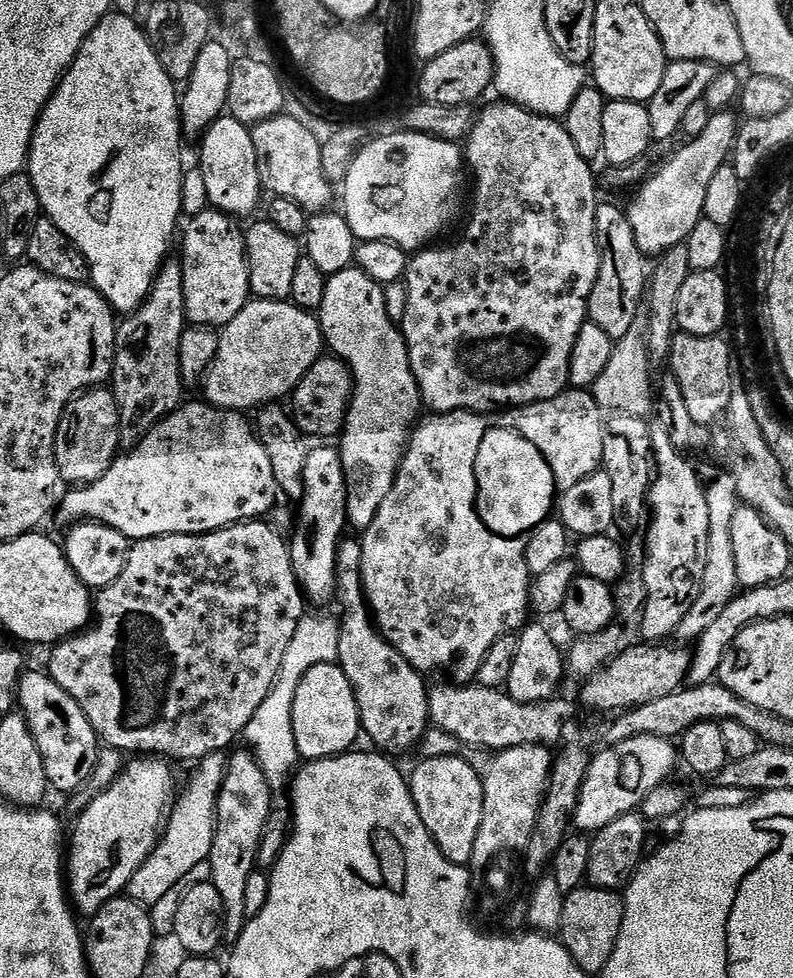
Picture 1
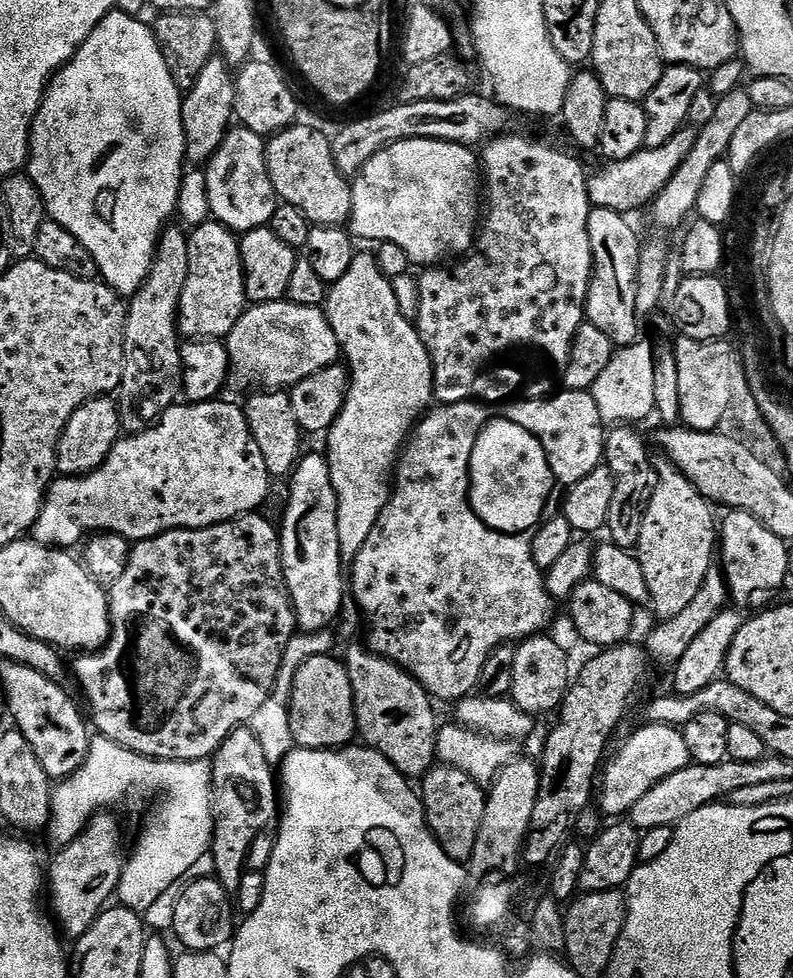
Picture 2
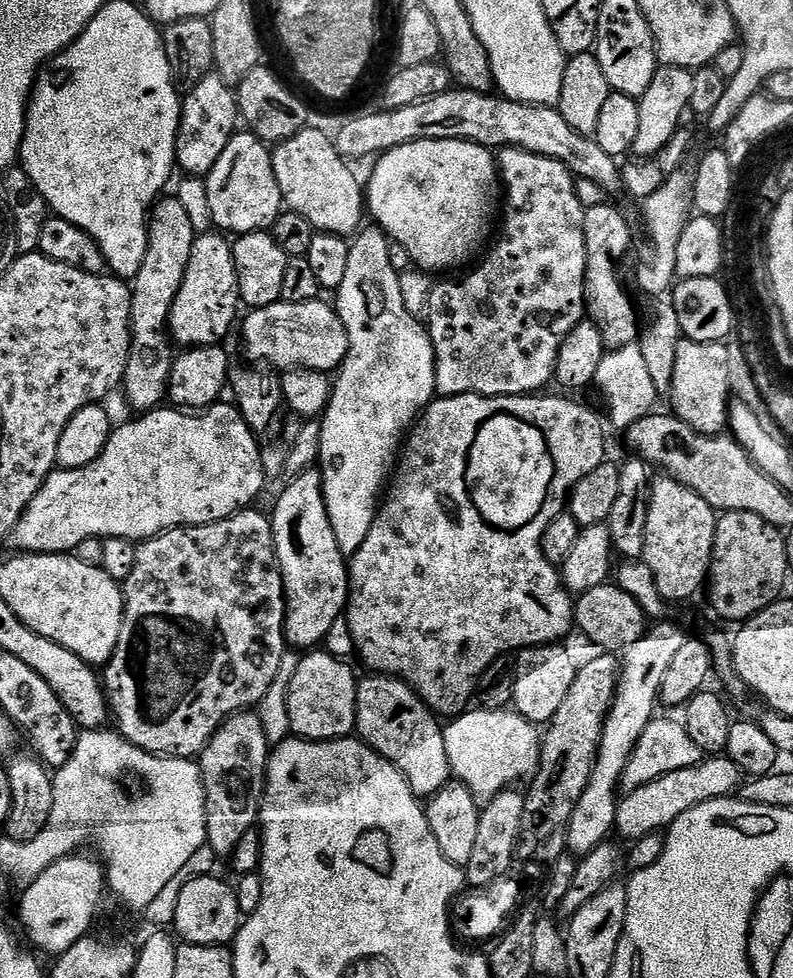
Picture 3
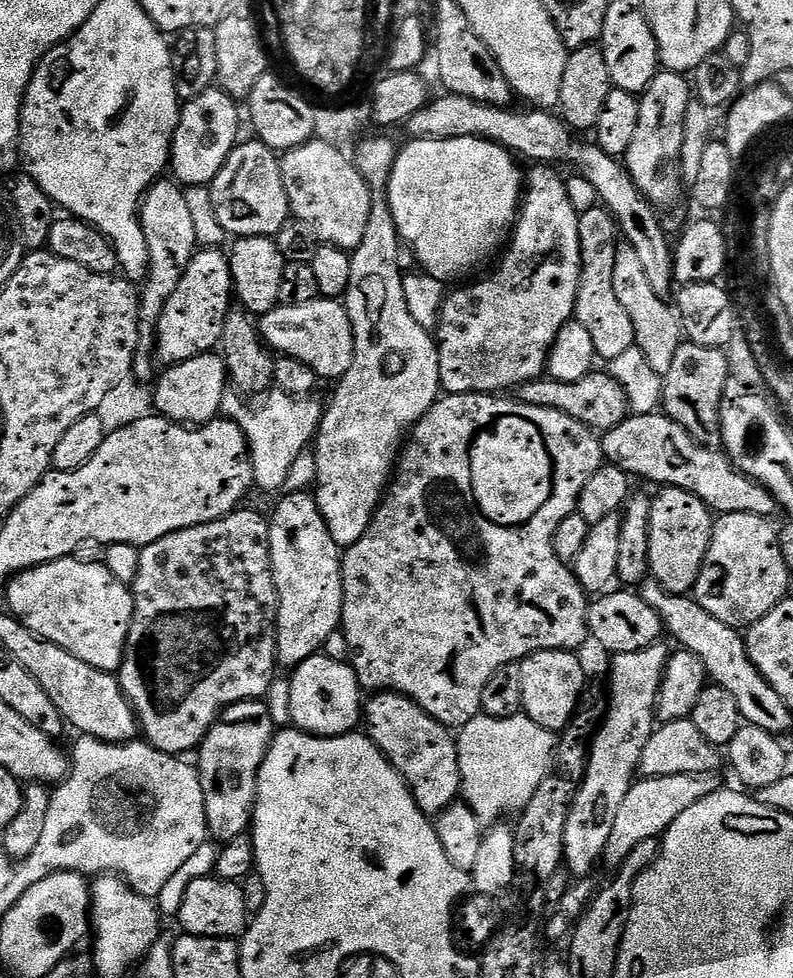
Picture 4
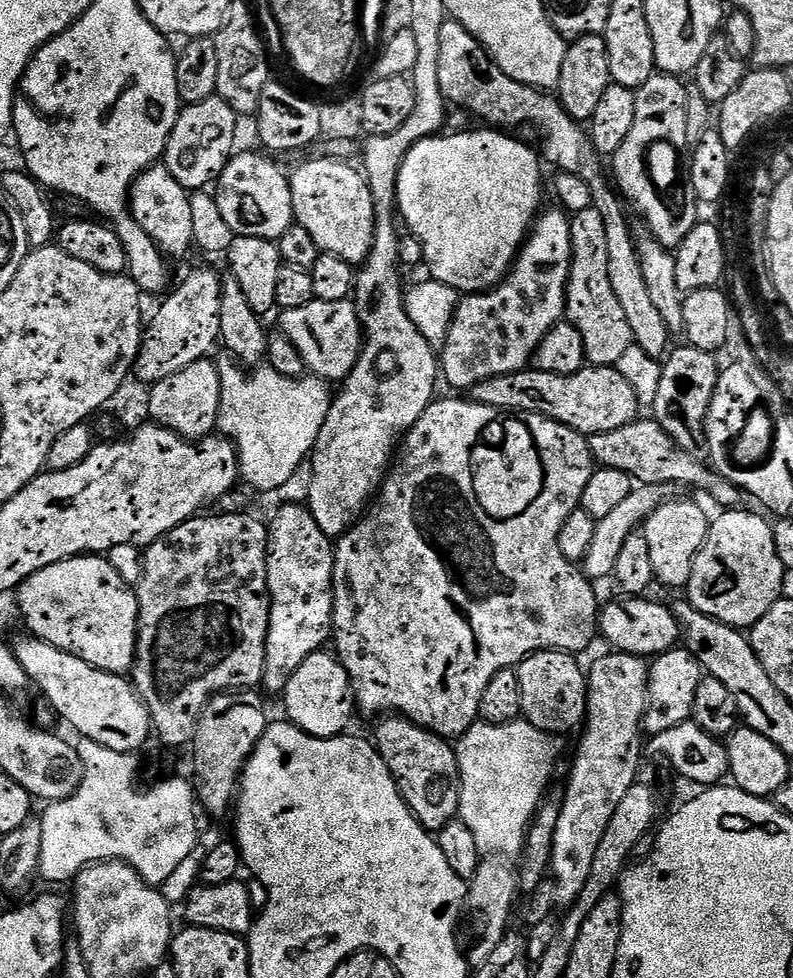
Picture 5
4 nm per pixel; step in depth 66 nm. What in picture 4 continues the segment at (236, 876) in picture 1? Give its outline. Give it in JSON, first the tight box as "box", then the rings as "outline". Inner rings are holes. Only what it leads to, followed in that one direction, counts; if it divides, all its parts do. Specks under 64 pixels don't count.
{"box":[198,699,273,844],"outline":[[[263,699],[231,704],[210,726],[198,749],[198,771],[206,806],[208,834],[213,841],[226,844],[249,831],[256,805],[258,770],[272,745],[273,735],[272,715]]]}

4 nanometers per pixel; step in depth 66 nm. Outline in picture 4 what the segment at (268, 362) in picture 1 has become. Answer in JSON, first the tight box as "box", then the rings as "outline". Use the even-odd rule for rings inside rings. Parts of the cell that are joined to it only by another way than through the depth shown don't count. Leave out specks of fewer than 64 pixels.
{"box":[258,299,354,378],"outline":[[[319,299],[306,302],[306,306],[281,306],[270,314],[259,317],[258,327],[265,344],[273,353],[289,356],[316,372],[317,377],[333,376],[339,378],[350,370],[350,362],[354,362],[354,330],[350,326],[348,311],[344,309],[340,300]]]}

